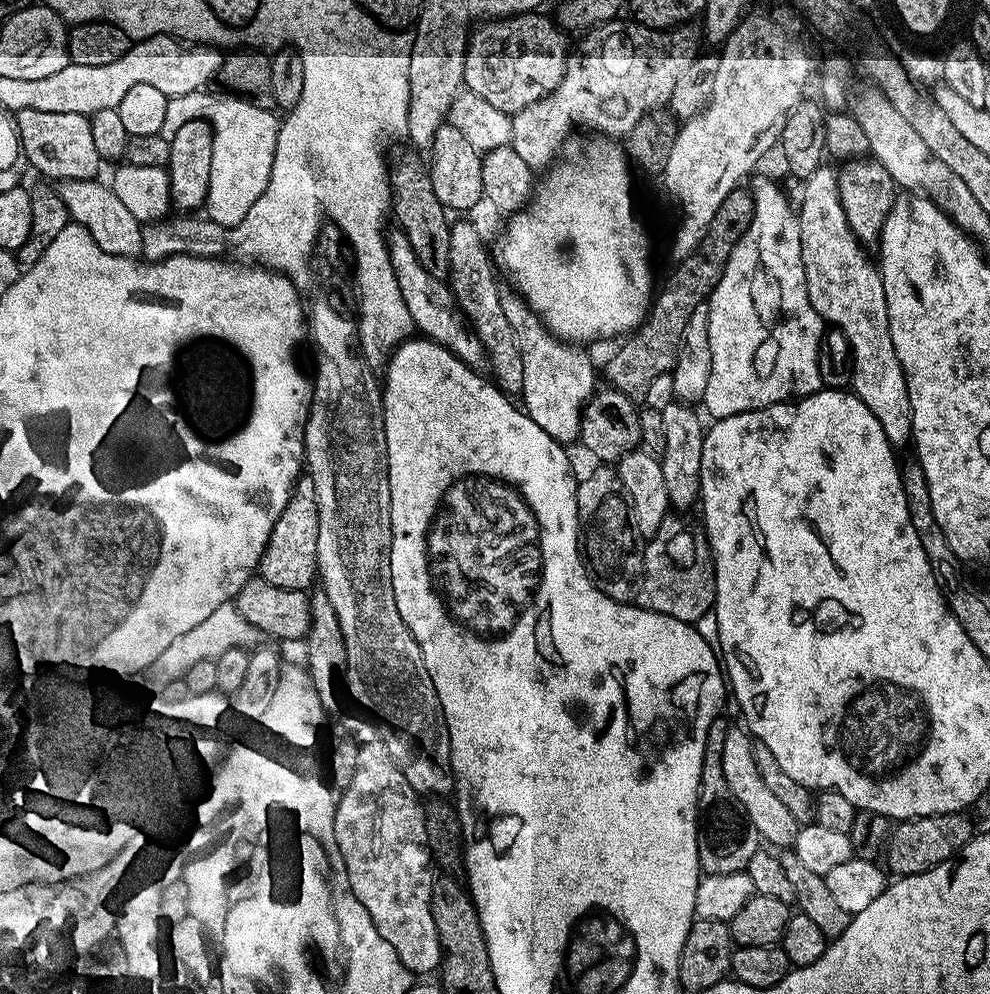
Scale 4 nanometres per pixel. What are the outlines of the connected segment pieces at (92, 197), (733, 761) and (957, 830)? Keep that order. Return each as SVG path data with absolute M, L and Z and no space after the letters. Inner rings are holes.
M99 179L63 180L56 189L66 204L69 219L82 225L102 250L115 256L139 257L142 248L141 221L134 218L107 183L101 182Z
M729 727L726 738L722 742L720 761L722 774L726 774L726 786L730 786L734 798L742 806L742 810L748 816L748 821L754 826L754 830L760 835L765 845L776 850L791 849L796 835L801 830L801 821L796 821L796 816L788 809L787 802L764 781L764 776L760 773L755 758L752 757L753 737L743 727L740 728Z
M952 813L950 815L921 816L911 821L897 823L891 831L884 850L887 871L896 872L892 874L897 877L913 876L924 873L955 856L974 835L974 829L966 817L965 813Z

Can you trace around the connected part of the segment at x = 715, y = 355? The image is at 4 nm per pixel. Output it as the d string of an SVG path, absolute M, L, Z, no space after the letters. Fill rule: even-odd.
M768 176L751 177L754 210L722 278L708 297L710 382L702 408L712 418L733 416L821 391L820 346L825 321L810 306L802 266L800 217Z

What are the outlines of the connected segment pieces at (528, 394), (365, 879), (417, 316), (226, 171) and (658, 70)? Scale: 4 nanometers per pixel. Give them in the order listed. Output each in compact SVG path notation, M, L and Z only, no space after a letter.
M505 291L500 301L502 314L506 314L506 322L510 322L514 346L518 346L521 359L523 411L531 420L538 422L540 431L546 433L549 440L556 441L557 445L568 446L571 440L579 441L581 412L598 384L598 372L592 369L591 358L584 353L583 347L554 336L515 291Z
M371 739L360 744L354 782L339 793L334 818L334 838L345 858L354 898L368 905L369 911L376 916L380 931L392 941L393 948L404 957L405 964L422 969L424 974L435 973L440 967L440 946L438 930L434 930L434 918L430 914L434 861L428 852L424 804L410 782L406 782L406 774L398 770L388 747L379 739Z
M399 230L389 231L386 236L390 262L394 266L394 278L398 278L398 290L402 290L402 299L406 302L406 310L410 310L410 318L415 331L421 337L433 340L434 343L448 348L462 363L470 368L484 370L488 368L488 355L482 342L476 337L463 312L452 297L451 287L443 279L432 276L414 258L414 250L410 250L410 242L406 234Z
M209 90L173 96L166 106L167 127L170 130L178 118L206 120L214 134L214 159L210 161L210 190L206 205L207 219L221 228L233 228L246 218L250 206L262 198L270 170L274 166L274 146L280 133L278 116L272 108L254 106L248 100L231 94L215 96Z
M617 18L595 25L585 35L589 36L581 42L580 53L575 53L569 59L560 87L555 88L551 96L526 106L512 116L510 147L518 154L518 158L522 158L522 162L526 162L526 166L535 169L538 163L551 165L557 159L556 151L571 134L572 124L576 128L597 128L600 132L627 134L645 114L669 103L677 79L698 55L695 30L688 28L692 26L677 26L671 30L648 28L642 23L624 19Z

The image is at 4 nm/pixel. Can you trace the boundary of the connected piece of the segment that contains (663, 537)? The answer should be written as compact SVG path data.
M669 514L647 544L640 565L640 590L635 605L691 624L715 605L716 576L707 536L699 525L684 525L682 519Z

